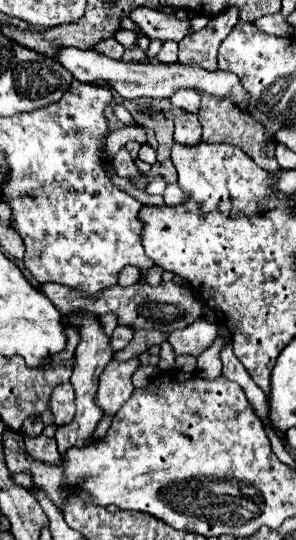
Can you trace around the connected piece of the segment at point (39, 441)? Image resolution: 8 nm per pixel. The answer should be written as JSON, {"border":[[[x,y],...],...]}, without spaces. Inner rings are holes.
{"border":[[[18,430],[18,434],[24,436],[26,442],[26,452],[30,452],[30,456],[34,456],[36,460],[42,460],[46,464],[60,464],[60,454],[56,450],[56,440],[48,438],[44,434],[40,436],[26,436],[22,430]]]}

